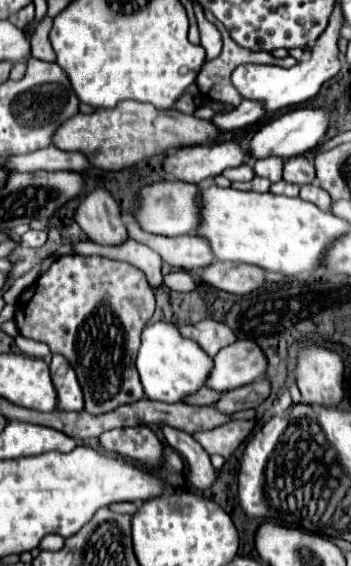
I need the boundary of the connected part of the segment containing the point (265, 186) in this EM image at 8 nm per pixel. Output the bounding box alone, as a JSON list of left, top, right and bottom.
[232,177,270,193]

